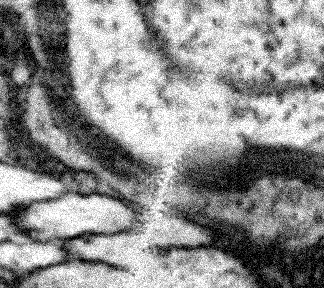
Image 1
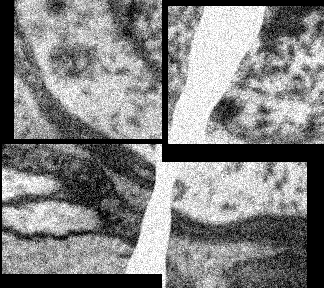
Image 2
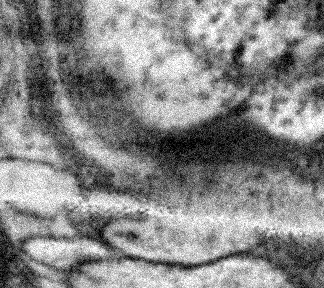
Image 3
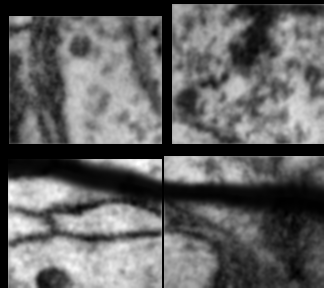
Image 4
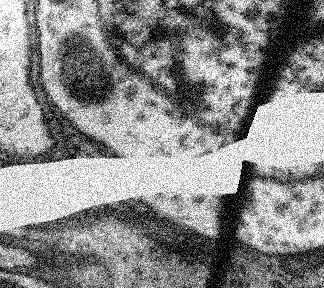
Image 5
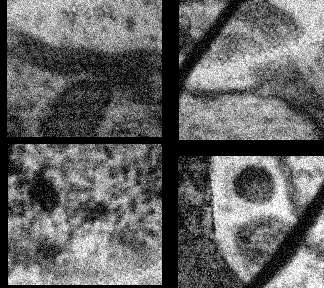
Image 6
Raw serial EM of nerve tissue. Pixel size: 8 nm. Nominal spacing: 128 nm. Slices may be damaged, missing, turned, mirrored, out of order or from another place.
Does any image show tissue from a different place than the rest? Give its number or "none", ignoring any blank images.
none

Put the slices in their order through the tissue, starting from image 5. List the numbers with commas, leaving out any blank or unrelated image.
5, 6, 2, 4, 1, 3

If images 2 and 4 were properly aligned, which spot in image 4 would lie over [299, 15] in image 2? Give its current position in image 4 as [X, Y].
[273, 23]

